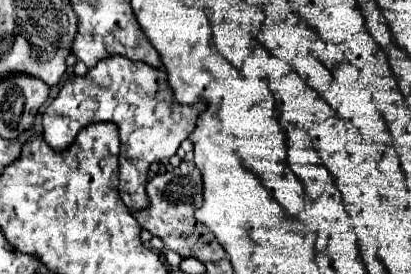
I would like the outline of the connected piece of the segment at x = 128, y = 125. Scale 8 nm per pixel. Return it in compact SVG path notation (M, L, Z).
M113 55L91 67L85 77L71 77L65 81L59 95L43 113L43 137L51 147L65 149L83 125L113 121L121 135L119 193L125 205L131 211L137 211L149 205L145 193L149 165L175 155L181 141L197 127L197 119L203 111L203 103L181 105L173 99L163 69Z

